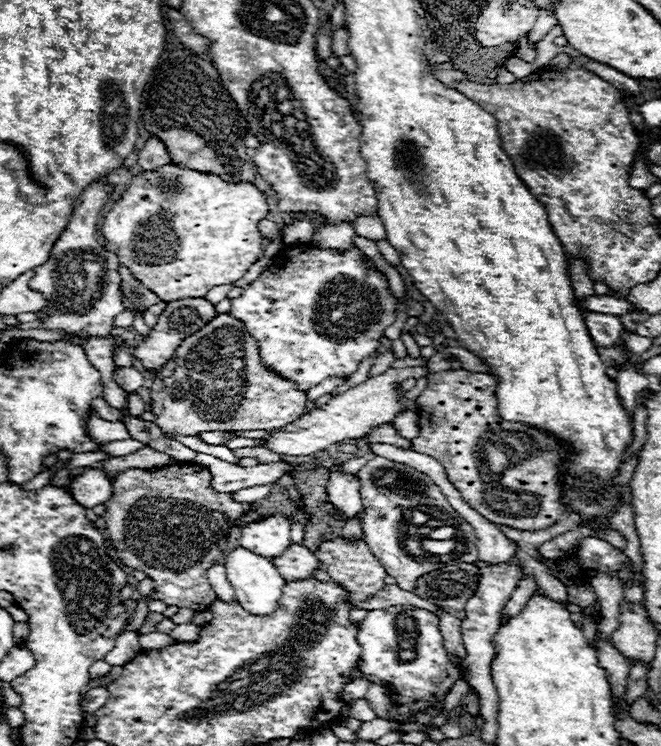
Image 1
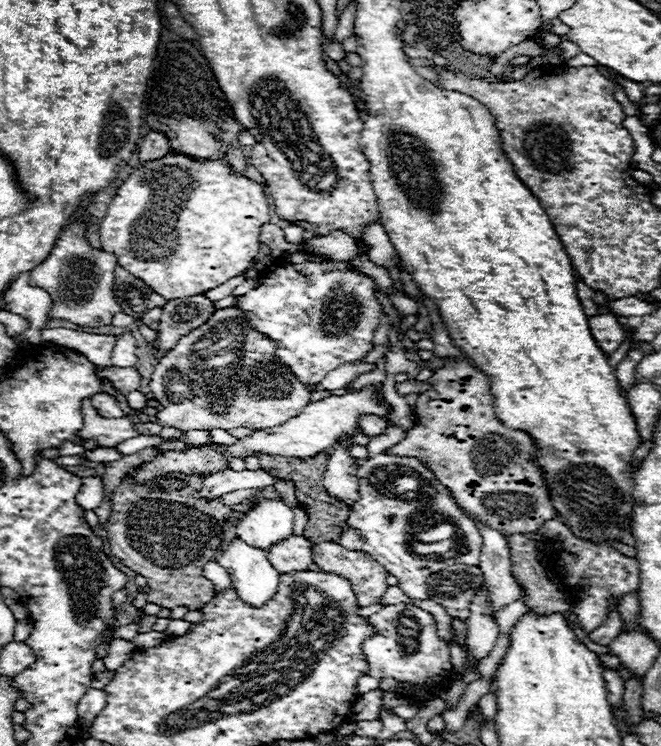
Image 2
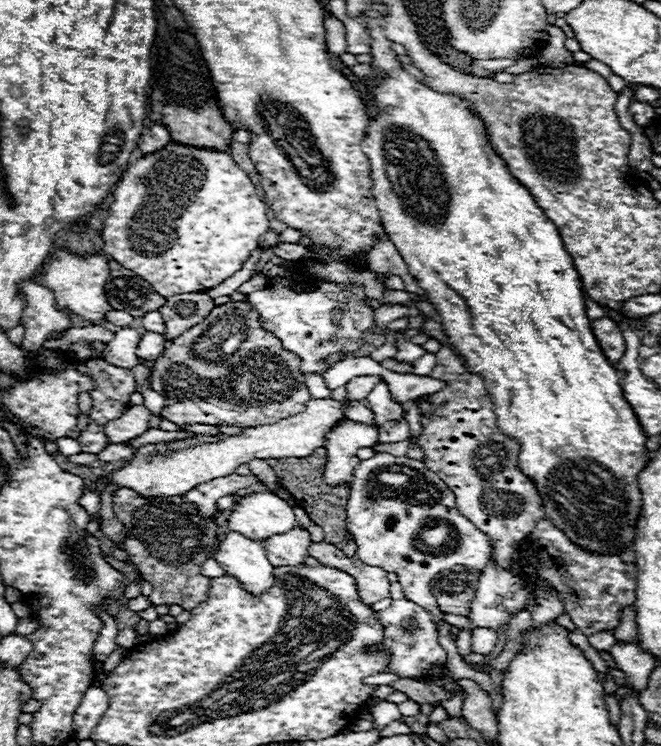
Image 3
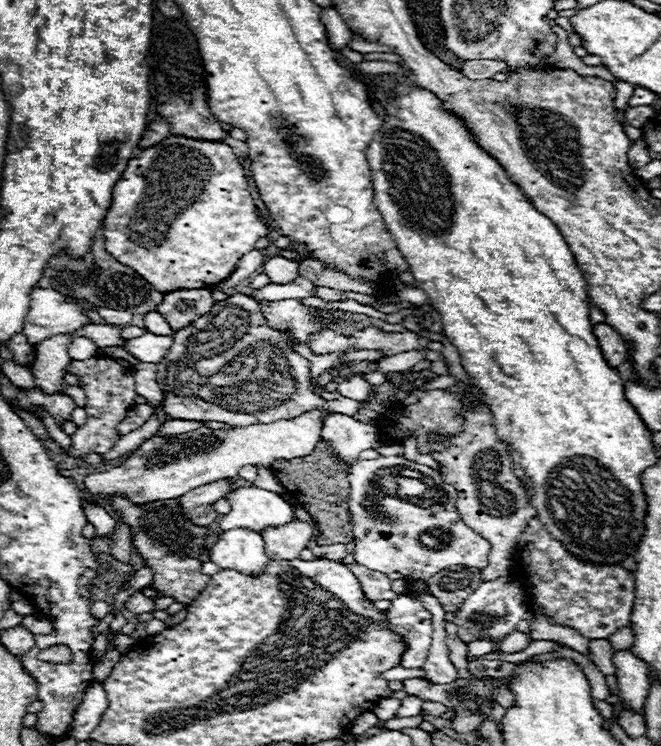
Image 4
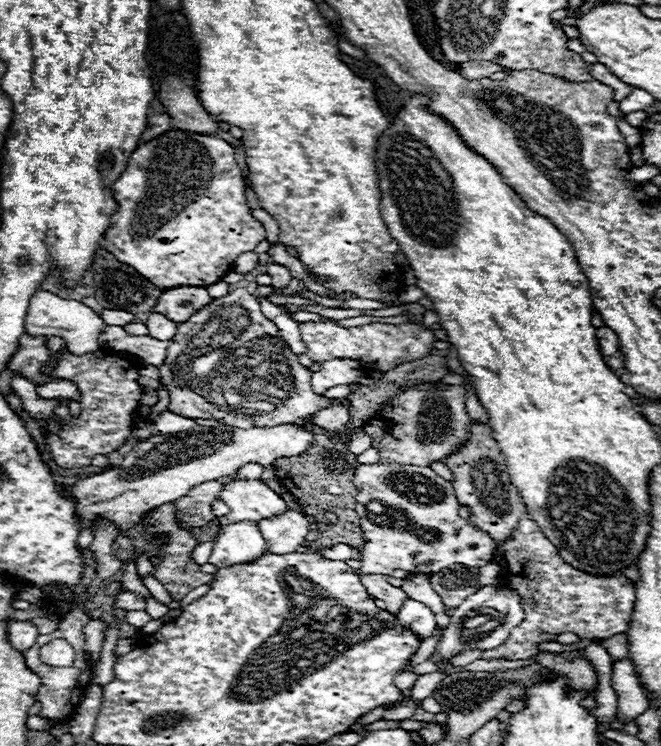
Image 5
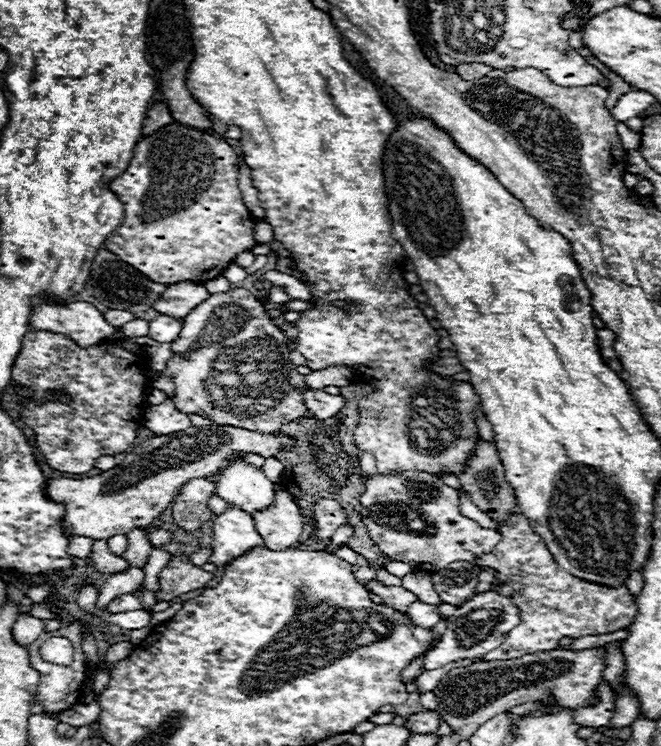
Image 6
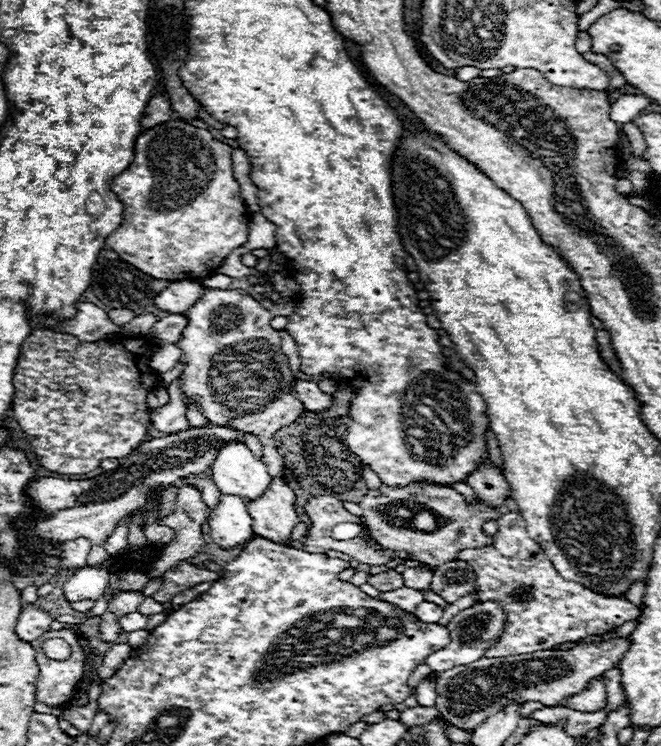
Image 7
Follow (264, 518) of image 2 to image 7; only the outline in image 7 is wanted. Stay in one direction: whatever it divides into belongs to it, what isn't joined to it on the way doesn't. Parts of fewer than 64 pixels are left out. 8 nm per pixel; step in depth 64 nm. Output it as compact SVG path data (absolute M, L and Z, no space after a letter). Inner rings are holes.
M232 442L226 444L216 458L212 482L220 494L238 496L244 502L250 502L268 490L270 476L264 462L256 460L246 444Z

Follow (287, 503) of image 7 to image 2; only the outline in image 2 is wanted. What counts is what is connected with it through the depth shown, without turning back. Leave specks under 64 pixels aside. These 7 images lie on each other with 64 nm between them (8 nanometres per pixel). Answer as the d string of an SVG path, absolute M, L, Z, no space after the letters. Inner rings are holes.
M294 534L288 540L276 544L276 548L268 552L268 560L280 574L304 572L310 570L310 566L314 564L310 542L304 536L294 536Z

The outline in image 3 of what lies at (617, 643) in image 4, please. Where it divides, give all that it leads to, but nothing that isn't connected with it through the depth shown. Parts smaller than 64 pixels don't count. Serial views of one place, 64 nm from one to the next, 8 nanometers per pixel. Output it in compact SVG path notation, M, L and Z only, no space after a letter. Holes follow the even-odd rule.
M626 606L620 616L620 624L614 630L616 640L634 640L638 636L638 626L636 626L636 608Z

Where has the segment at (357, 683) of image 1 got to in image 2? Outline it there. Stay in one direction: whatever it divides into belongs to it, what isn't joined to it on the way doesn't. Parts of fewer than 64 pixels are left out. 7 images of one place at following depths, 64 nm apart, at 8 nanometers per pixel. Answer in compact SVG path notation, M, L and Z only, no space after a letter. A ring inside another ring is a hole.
M360 676L360 678L358 678L358 684L356 684L356 690L358 690L360 694L366 694L366 692L374 690L378 684L380 684L380 680L376 680L376 678L370 678L370 676Z

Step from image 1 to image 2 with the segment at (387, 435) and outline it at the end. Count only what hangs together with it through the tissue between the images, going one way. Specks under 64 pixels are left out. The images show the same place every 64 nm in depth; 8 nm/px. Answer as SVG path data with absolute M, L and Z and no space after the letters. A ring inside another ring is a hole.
M364 416L362 420L362 432L368 432L368 438L376 438L380 436L384 430L388 428L388 422L382 418L374 418L374 416Z

